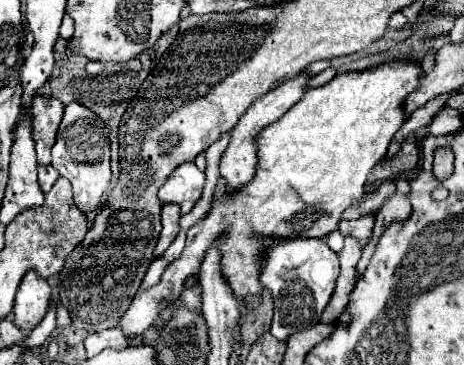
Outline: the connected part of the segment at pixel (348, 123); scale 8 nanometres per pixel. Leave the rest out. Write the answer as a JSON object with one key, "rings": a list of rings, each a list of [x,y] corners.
{"rings":[[[414,59],[404,61],[390,61],[372,69],[364,71],[348,71],[336,75],[332,81],[328,81],[322,87],[308,89],[304,93],[304,99],[296,103],[280,121],[272,123],[258,135],[258,167],[256,177],[242,187],[240,191],[226,195],[222,179],[216,187],[216,201],[208,217],[196,225],[192,225],[186,233],[186,247],[178,259],[174,259],[166,271],[162,273],[162,279],[158,285],[154,285],[148,291],[138,291],[134,297],[130,309],[120,319],[120,327],[126,335],[126,339],[142,337],[142,333],[156,321],[160,309],[158,303],[166,299],[168,303],[180,301],[180,291],[184,289],[184,279],[188,275],[196,275],[198,267],[204,259],[204,251],[210,247],[212,241],[216,241],[222,233],[228,235],[228,241],[222,245],[222,273],[228,279],[234,297],[238,301],[244,301],[248,309],[254,309],[260,301],[262,285],[258,281],[258,259],[260,251],[264,249],[264,241],[268,237],[324,237],[326,233],[338,229],[338,221],[342,213],[358,203],[364,195],[364,183],[370,171],[380,163],[388,151],[388,143],[392,141],[394,133],[404,123],[404,99],[418,87],[422,69],[420,63]]]}

